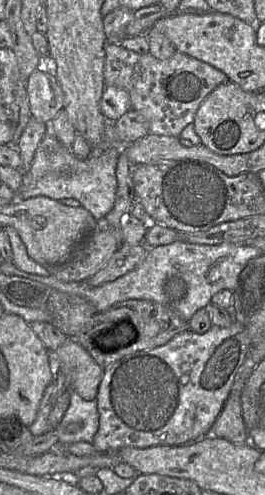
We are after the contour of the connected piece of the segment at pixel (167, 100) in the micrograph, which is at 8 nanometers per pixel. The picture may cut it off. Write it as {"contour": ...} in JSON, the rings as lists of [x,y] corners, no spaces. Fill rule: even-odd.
{"contour":[[[106,39],[104,80],[105,85],[116,86],[129,93],[131,109],[148,120],[151,134],[179,138],[182,130],[193,123],[205,98],[229,78],[212,65],[177,50],[169,59],[159,60],[149,52],[138,54],[118,43],[108,43]]]}

